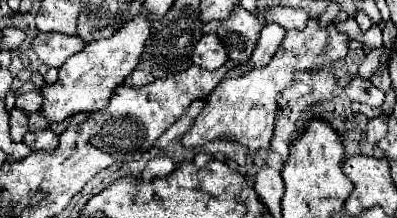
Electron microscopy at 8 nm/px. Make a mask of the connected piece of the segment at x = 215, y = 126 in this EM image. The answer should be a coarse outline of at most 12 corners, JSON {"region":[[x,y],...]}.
{"region":[[335,22],[289,30],[271,64],[225,78],[181,136],[269,150],[295,72],[343,60]]}

